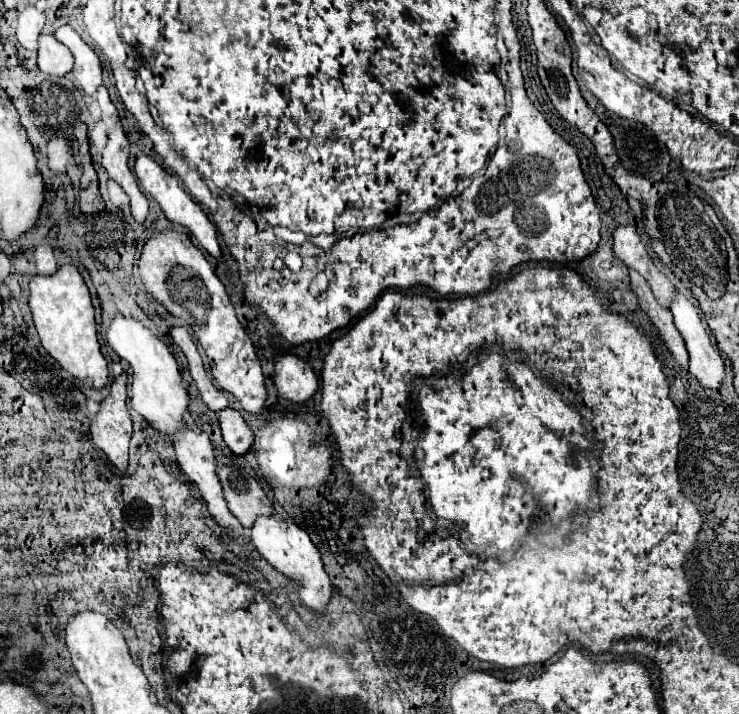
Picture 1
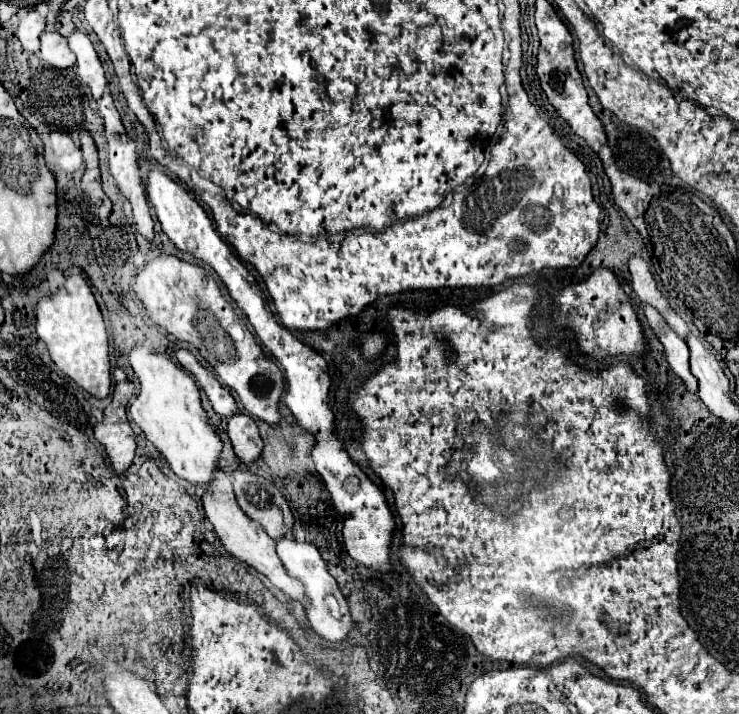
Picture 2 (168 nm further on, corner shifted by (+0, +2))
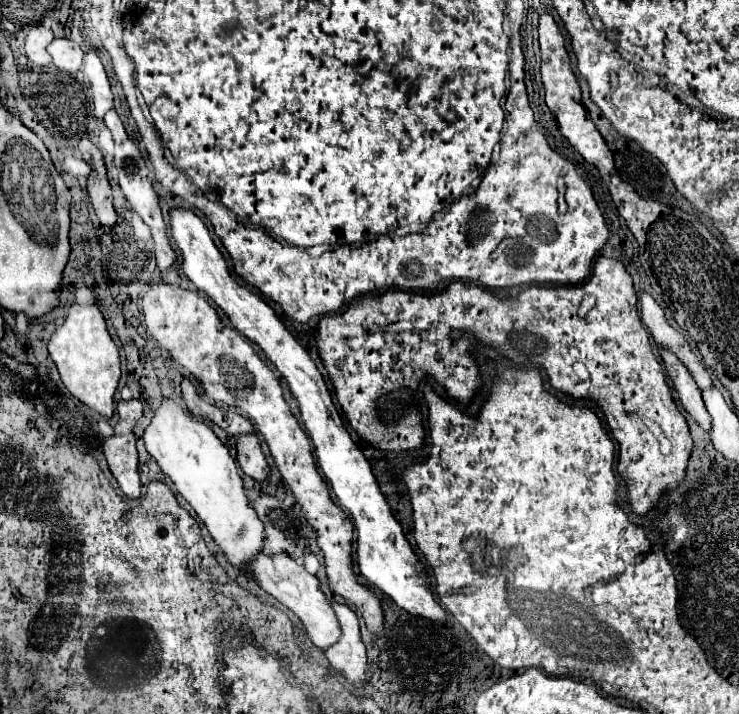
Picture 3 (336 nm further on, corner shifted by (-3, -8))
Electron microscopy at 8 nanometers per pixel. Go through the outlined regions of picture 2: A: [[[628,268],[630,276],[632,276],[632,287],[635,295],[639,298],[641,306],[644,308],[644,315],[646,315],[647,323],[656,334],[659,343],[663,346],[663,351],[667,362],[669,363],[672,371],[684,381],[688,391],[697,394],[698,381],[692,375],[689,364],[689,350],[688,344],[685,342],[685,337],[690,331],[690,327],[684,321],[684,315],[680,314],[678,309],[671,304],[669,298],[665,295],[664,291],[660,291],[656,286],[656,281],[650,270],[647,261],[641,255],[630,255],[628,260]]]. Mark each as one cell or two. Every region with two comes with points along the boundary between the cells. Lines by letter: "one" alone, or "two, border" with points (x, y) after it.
A: two, border (641, 304), (651, 304), (665, 322), (684, 339)

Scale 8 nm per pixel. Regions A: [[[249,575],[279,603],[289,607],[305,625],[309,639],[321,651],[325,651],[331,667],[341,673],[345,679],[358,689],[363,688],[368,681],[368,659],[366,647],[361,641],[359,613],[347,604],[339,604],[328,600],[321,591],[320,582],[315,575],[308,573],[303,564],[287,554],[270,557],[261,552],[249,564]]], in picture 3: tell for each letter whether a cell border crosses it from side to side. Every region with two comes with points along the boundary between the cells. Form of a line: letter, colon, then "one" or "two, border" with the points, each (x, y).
A: two, border (331, 601), (329, 603), (330, 607), (336, 615), (341, 633), (338, 640), (324, 650)

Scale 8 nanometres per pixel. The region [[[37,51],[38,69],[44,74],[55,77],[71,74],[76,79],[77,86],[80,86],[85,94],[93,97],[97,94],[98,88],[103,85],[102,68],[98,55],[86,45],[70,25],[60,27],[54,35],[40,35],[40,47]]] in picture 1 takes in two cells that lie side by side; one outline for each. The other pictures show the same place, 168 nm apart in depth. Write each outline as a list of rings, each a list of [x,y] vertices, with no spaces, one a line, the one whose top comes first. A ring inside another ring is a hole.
[[[70,25],[60,27],[54,33],[54,37],[72,53],[74,62],[71,76],[76,79],[77,86],[80,86],[85,94],[94,97],[98,88],[103,85],[102,68],[98,55],[86,45]]]
[[[40,35],[37,51],[38,69],[44,74],[55,77],[71,74],[74,62],[72,53],[54,35]]]

